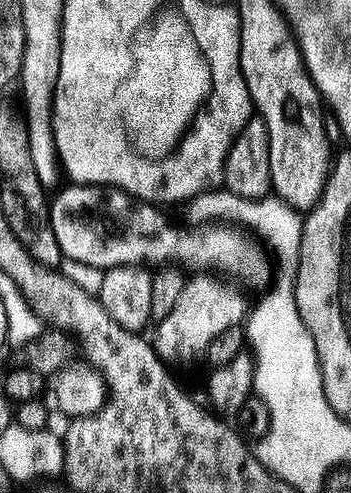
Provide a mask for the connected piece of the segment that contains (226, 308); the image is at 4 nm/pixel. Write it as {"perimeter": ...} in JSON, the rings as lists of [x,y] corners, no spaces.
{"perimeter":[[[199,275],[188,278],[181,289],[181,298],[177,306],[169,313],[169,317],[158,320],[153,338],[156,355],[168,365],[174,363],[191,363],[195,358],[202,356],[207,350],[209,341],[234,323],[242,324],[245,319],[245,307],[233,292],[217,283],[216,278]]]}

